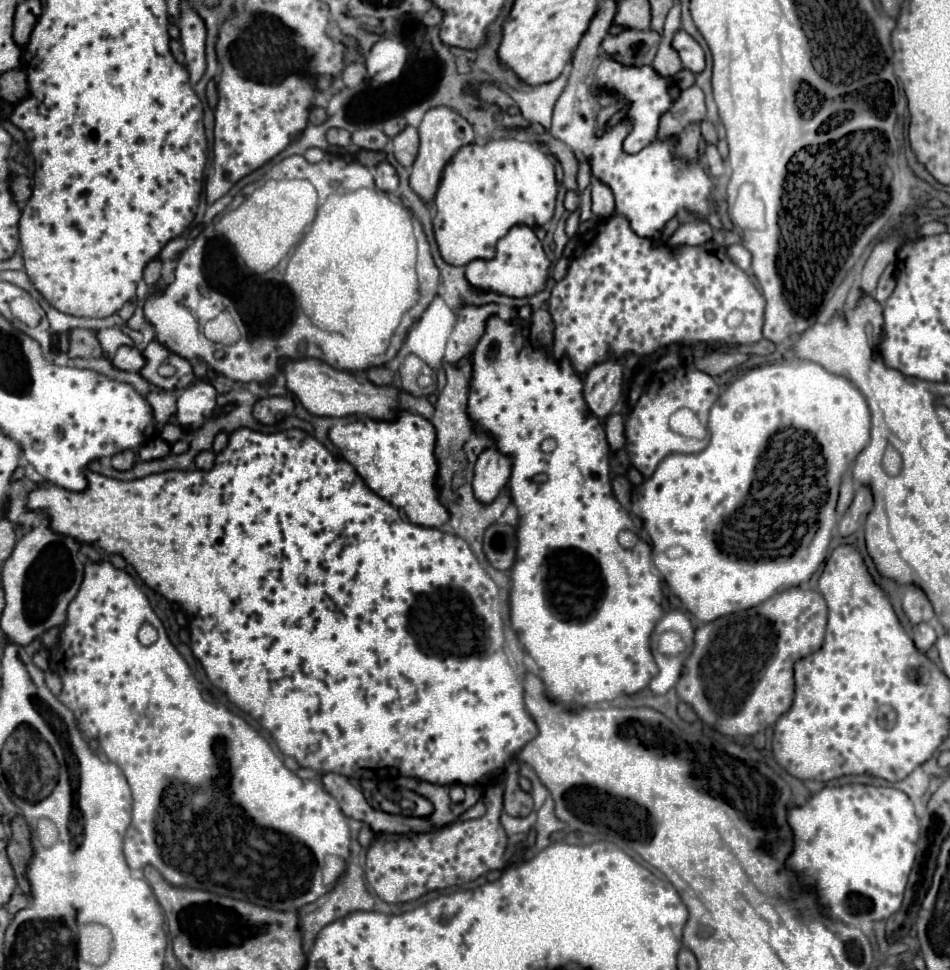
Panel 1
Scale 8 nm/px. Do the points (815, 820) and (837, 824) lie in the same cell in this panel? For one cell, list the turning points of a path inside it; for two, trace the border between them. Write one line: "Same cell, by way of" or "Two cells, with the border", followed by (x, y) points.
Same cell, by way of (826, 819)

